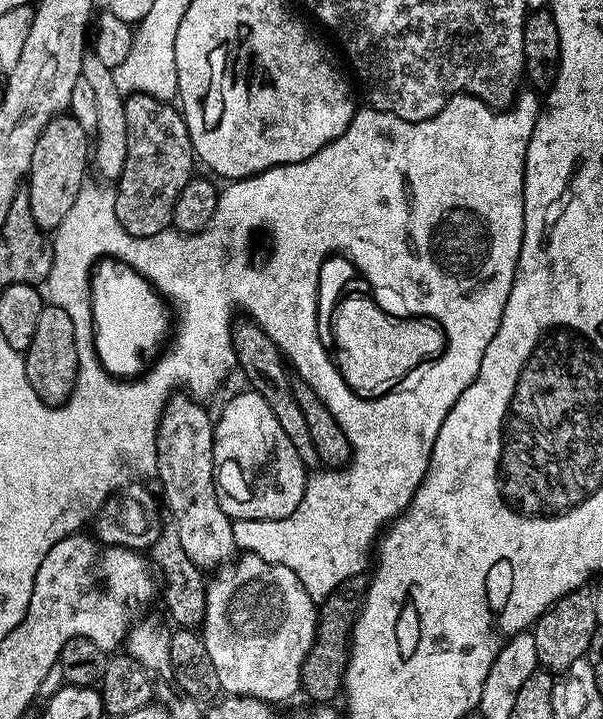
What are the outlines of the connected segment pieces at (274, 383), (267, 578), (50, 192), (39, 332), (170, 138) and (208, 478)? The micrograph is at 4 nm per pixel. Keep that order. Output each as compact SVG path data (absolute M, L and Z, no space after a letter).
M244 318L241 321L241 324L239 321L232 329L232 345L236 351L239 371L244 371L244 376L248 379L247 387L253 392L262 394L262 398L266 398L266 403L270 406L270 410L274 410L274 418L278 418L286 438L290 438L294 450L298 450L298 458L304 463L305 469L312 470L312 467L320 464L320 459L314 450L314 442L310 439L306 418L298 406L298 398L294 398L292 389L294 380L286 367L285 357L276 343L257 324L253 324L251 319Z
M259 554L242 556L221 567L213 575L217 576L207 581L202 625L206 654L210 654L210 662L214 662L214 670L218 670L218 682L227 695L253 696L269 702L288 700L295 692L301 691L300 671L316 637L318 604L304 588L304 581L297 569L284 564L271 564Z
M69 114L55 116L38 134L38 143L34 146L34 158L26 177L26 191L30 198L30 210L34 213L34 222L45 230L54 230L66 218L74 198L86 186L84 175L90 172L90 136Z
M52 302L45 303L42 314L38 317L38 326L34 329L34 342L30 342L28 351L23 353L24 378L32 388L32 395L40 399L41 404L59 406L67 402L76 385L76 371L78 370L78 350L76 335L74 334L73 313Z
M146 94L131 95L124 101L126 110L126 166L115 181L114 195L118 222L132 236L153 236L169 231L174 202L182 186L194 175L192 139L183 111L175 103L160 101Z
M176 394L169 399L164 413L160 416L160 425L156 431L156 476L164 487L162 492L162 504L172 515L176 523L174 535L182 542L182 550L186 550L186 558L194 562L202 570L219 569L227 565L237 555L236 532L233 521L222 510L216 493L216 463L214 462L214 420L200 404L195 404L187 395Z

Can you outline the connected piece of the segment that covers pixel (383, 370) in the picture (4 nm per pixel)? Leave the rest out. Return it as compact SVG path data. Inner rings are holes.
M348 294L336 306L332 320L334 359L351 391L366 400L375 400L387 392L395 392L400 387L396 376L404 376L416 360L432 356L432 352L440 348L443 333L428 328L428 324L400 324L400 320L388 320L388 311L379 308L370 297Z

